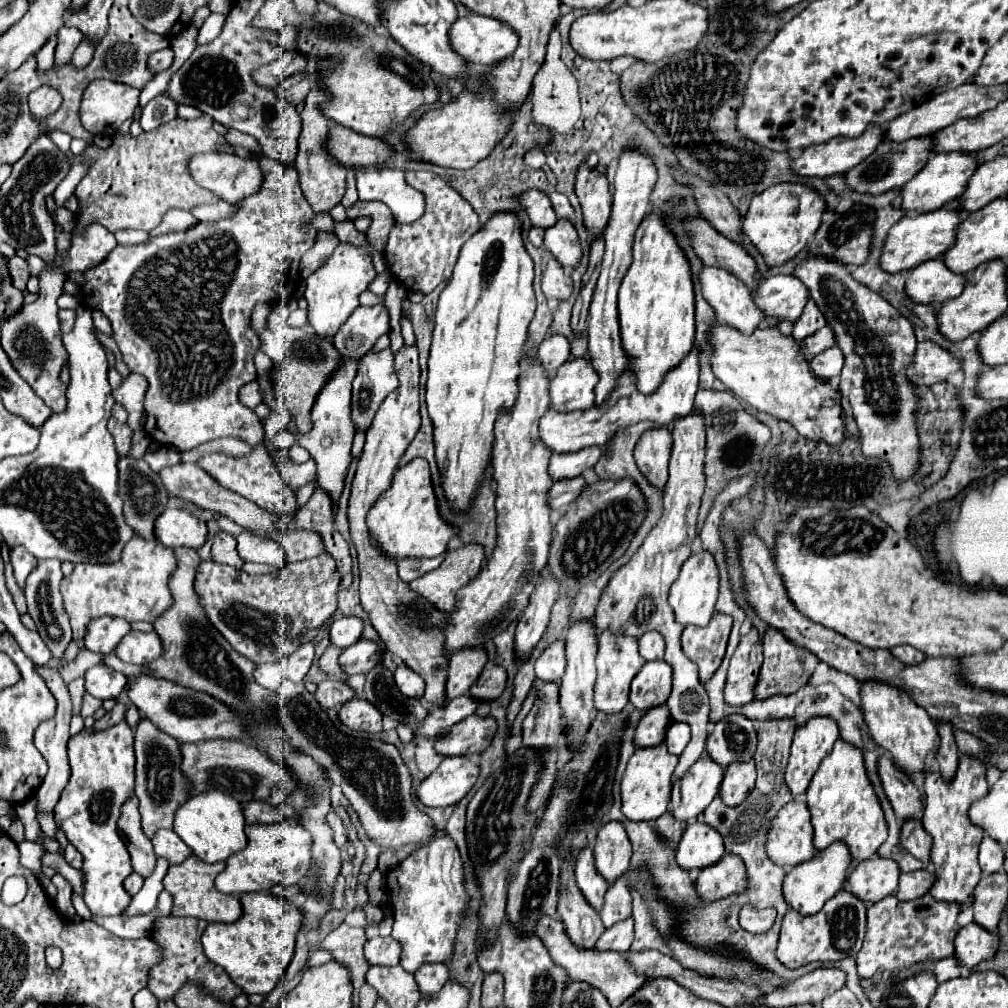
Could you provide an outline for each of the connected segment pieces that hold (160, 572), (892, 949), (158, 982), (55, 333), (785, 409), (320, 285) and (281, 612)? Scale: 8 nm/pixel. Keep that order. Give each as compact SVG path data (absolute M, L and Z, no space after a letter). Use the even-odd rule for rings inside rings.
M132 538L122 554L118 562L110 562L110 564L76 564L74 572L70 576L64 576L60 582L60 594L64 598L64 608L70 616L70 626L72 626L72 638L78 642L86 636L86 628L92 620L102 618L102 616L116 616L116 618L124 618L128 622L136 622L136 620L146 620L146 622L154 622L170 604L172 604L172 594L168 590L168 578L172 574L172 570L176 568L176 558L172 558L172 550L158 544L158 542L144 542L142 538Z
M890 894L884 900L872 904L868 908L868 928L866 928L864 944L862 944L860 952L856 954L860 976L862 978L872 978L878 972L886 972L886 970L888 972L898 972L898 970L910 968L918 962L938 962L938 960L954 956L954 940L956 940L956 934L960 930L960 924L956 920L958 914L960 914L960 904L940 902L940 900L932 898L930 894L926 894L922 898L916 898L916 900L908 900L908 902L902 902L894 894Z
M166 916L166 918L158 918L152 924L150 930L150 938L160 946L162 950L162 960L150 970L150 978L148 978L148 990L160 1000L160 1002L168 1002L174 1000L174 996L178 994L178 990L186 984L186 982L194 982L198 986L202 986L202 990L206 994L212 994L216 1000L232 1004L232 1000L242 992L242 988L238 984L232 982L232 978L228 976L228 972L220 966L216 966L214 962L208 962L200 936L204 932L204 928L208 926L208 922L200 920L200 918L176 918L176 916Z
M53 267L43 270L40 278L40 298L34 304L24 304L20 314L2 322L2 348L10 356L12 364L20 376L30 384L30 388L52 408L54 414L66 410L64 386L58 374L64 366L64 346L60 346L60 326L58 326L58 306L56 300L62 294L66 275Z
M714 324L710 340L714 346L712 370L730 392L746 400L752 408L790 422L804 438L826 444L844 442L846 424L840 396L828 380L818 378L810 370L802 344L792 336L782 336L774 328L756 328L754 334L746 336L726 324ZM826 400L832 400L834 404L824 406Z
M350 244L336 246L332 256L326 258L326 262L306 278L304 298L308 300L308 322L314 328L314 332L322 338L332 338L348 320L348 316L358 308L360 292L368 290L374 278L376 270L372 258L364 248L356 248Z
M320 554L304 562L286 564L276 576L252 576L208 560L198 568L194 586L216 630L244 658L262 664L292 654L300 646L298 638L304 632L324 624L336 612L340 580L336 560L330 554Z

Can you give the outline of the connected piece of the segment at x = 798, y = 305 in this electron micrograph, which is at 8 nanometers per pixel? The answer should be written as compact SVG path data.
M792 274L764 280L754 294L756 306L760 306L768 318L786 318L792 322L800 318L808 298L808 288Z

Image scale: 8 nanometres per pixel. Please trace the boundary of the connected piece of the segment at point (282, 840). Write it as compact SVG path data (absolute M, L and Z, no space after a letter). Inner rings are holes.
M298 820L278 824L246 826L248 846L226 860L226 868L216 876L216 888L224 894L240 896L244 892L266 892L280 884L284 888L298 884L312 870L312 836Z

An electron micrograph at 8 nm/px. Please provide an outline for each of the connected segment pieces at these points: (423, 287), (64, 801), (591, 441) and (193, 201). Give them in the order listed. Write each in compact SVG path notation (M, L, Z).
M426 170L406 172L406 182L424 194L426 210L422 218L412 224L394 224L386 246L386 260L406 290L420 290L428 294L442 280L452 276L460 246L480 228L480 220L470 202L452 190L452 186L448 186L438 174Z
M122 720L104 732L80 732L68 742L68 758L72 776L54 808L54 820L84 858L86 906L96 916L116 916L130 904L122 882L132 874L132 864L116 824L122 804L134 796L134 730Z
M692 346L684 362L668 370L664 380L652 394L642 394L636 388L636 374L630 370L632 364L628 364L624 374L618 376L616 388L606 398L606 402L602 402L600 406L594 404L586 410L576 410L576 412L556 412L550 408L540 418L542 442L548 444L554 452L562 454L562 452L576 452L586 446L604 446L620 428L638 424L642 420L650 420L658 426L670 426L674 418L686 416L694 408L694 394L698 390L698 372L700 372L698 358L700 358L700 348Z
M207 114L191 120L176 118L138 138L130 134L118 136L108 150L90 144L80 156L80 162L88 164L88 174L76 186L80 228L88 222L100 222L112 232L120 228L150 232L172 208L192 210L200 204L220 202L222 198L196 184L188 164L196 154L226 154L226 150L230 150L230 144L214 130Z

